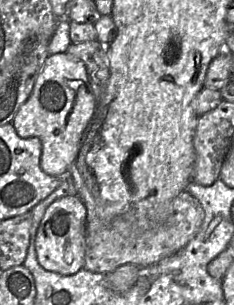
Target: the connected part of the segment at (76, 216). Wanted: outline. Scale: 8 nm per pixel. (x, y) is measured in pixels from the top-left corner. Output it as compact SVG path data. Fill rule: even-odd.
M77 195L62 197L48 206L37 229L35 249L39 264L47 271L68 276L84 268L86 208Z

